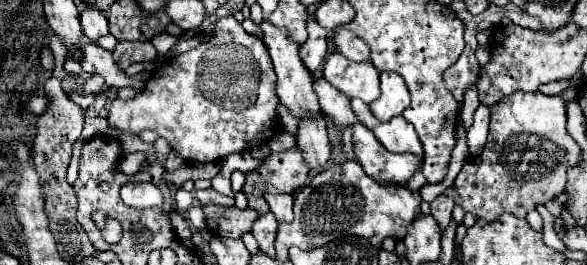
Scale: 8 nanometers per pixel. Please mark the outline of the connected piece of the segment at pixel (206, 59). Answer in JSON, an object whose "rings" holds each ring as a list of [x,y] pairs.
{"rings":[[[229,16],[217,22],[209,46],[199,46],[159,66],[145,90],[135,98],[115,98],[107,112],[107,120],[109,126],[129,134],[155,130],[187,162],[217,162],[233,152],[245,152],[267,144],[269,138],[273,138],[281,128],[277,106],[279,98],[275,94],[275,72],[265,44],[257,36],[247,34],[243,26],[233,16]]]}

